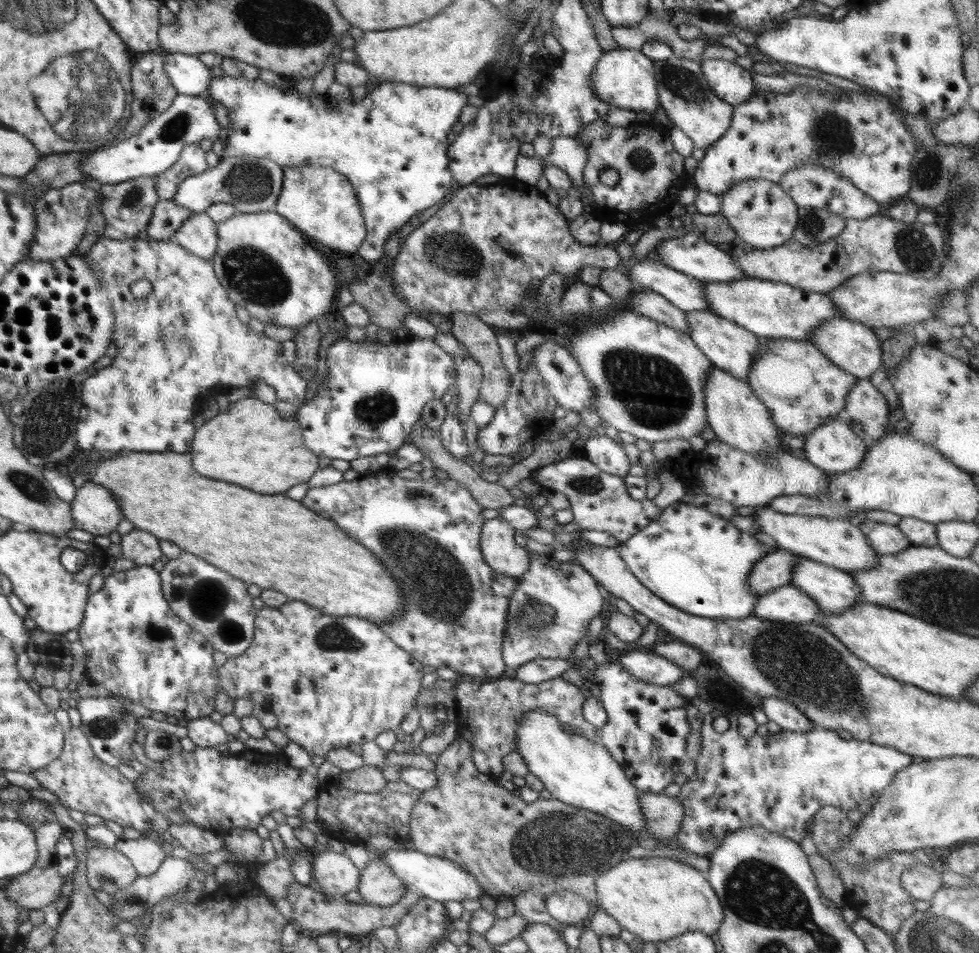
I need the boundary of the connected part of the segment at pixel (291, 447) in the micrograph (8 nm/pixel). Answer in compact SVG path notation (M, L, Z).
M248 396L246 398L240 399L228 407L228 412L222 412L214 418L210 418L196 429L194 433L194 440L191 444L191 451L189 452L192 455L192 466L193 469L202 476L206 476L210 479L224 480L224 482L232 482L232 484L240 484L247 489L253 490L257 493L262 493L265 495L280 494L284 492L286 494L289 488L296 486L302 482L307 482L307 480L319 469L318 467L318 454L314 454L306 445L302 436L301 425L297 423L294 418L286 420L284 416L276 409L274 405L262 402L254 396Z

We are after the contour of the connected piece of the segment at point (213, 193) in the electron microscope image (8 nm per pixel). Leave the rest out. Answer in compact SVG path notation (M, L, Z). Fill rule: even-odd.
M242 155L223 158L216 168L210 168L202 174L184 180L177 186L172 202L190 209L192 213L205 212L218 202L232 204L235 213L267 212L276 206L282 185L283 170L270 158Z

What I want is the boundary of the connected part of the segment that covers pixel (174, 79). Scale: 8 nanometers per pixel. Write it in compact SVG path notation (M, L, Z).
M166 52L162 55L163 71L180 94L198 95L207 90L214 77L197 55Z

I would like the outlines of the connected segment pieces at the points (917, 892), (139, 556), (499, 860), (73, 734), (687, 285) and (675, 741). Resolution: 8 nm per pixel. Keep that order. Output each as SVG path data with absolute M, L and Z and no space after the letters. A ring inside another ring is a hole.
M921 862L901 874L901 885L916 901L931 901L934 893L943 887L941 870Z
M133 529L122 535L121 538L122 556L132 560L136 567L151 566L163 554L159 545L159 538L156 538L151 532Z
M457 737L439 754L433 772L437 783L421 792L411 812L409 833L415 849L428 856L440 856L459 864L469 871L490 897L514 898L536 888L546 900L556 892L572 890L591 903L592 911L597 910L595 878L627 857L624 854L636 846L635 836L600 813L580 809L558 799L538 797L534 802L526 803L520 796L508 791L507 787L496 785L489 774L479 772L472 754L468 739Z
M70 728L66 733L65 751L45 769L32 773L32 776L68 810L74 809L85 814L97 814L105 820L135 828L147 836L156 837L150 819L151 812L137 793L134 782L127 779L116 767L109 766L98 759L92 750L89 737L79 728Z
M644 259L626 268L636 289L650 289L661 294L685 312L710 311L705 301L704 283L695 277Z
M612 653L602 665L590 661L579 663L573 658L536 658L522 664L514 676L526 684L539 684L561 677L570 668L581 671L588 685L597 684L602 689L599 700L608 720L598 732L598 742L605 746L637 789L648 793L664 792L686 762L686 737L690 734L686 707L690 699L676 693L669 685L654 685L632 677L626 667L622 667L617 653ZM586 665L593 666L594 670L586 670Z

